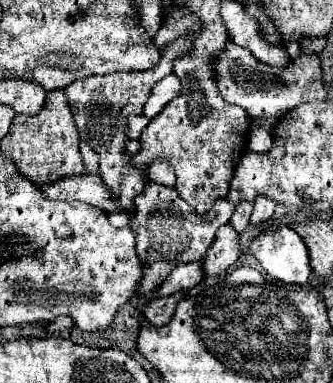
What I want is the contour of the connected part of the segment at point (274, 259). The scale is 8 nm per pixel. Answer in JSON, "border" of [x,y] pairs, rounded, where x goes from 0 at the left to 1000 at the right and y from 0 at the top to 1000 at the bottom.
{"border":[[[868,595],[796,601],[748,627],[748,663],[778,679],[796,710],[856,742],[922,742],[934,695],[910,627]]]}

